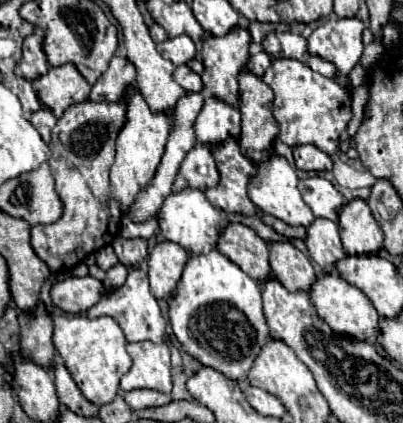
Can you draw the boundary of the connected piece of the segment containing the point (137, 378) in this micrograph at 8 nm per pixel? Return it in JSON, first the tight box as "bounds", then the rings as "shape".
{"bounds":[120,343,172,393],"shape":[[[130,343],[128,355],[132,357],[132,369],[120,379],[120,387],[124,391],[134,389],[156,389],[162,393],[172,391],[172,377],[170,377],[170,349],[166,343]]]}

